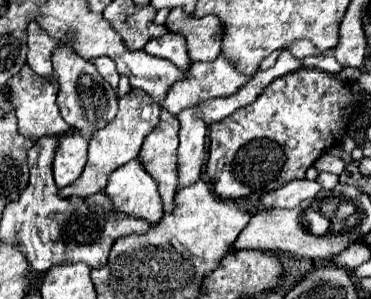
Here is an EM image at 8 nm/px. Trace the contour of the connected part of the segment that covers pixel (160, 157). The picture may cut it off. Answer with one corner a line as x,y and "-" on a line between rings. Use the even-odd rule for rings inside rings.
162,108
156,130
152,130
146,136
140,150
140,162
158,184
164,214
170,214
174,210
174,196
178,188
178,170
176,170
178,130
180,130
178,120
168,110

